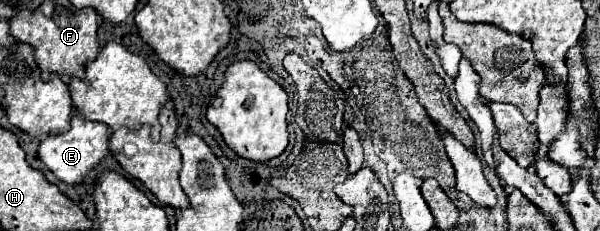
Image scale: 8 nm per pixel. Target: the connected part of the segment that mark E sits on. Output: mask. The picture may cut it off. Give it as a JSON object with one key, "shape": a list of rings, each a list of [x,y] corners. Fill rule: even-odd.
{"shape":[[[76,110],[72,114],[68,132],[42,136],[40,146],[38,146],[38,156],[56,174],[56,178],[60,178],[66,184],[78,184],[78,182],[82,182],[82,178],[86,176],[88,170],[92,170],[106,156],[110,156],[110,150],[108,150],[110,132],[112,130],[108,126],[102,126],[102,122],[90,122],[90,120],[82,118],[82,114],[78,114],[78,110]]]}

